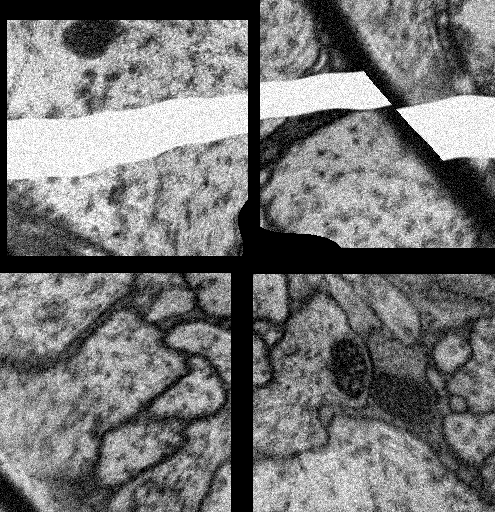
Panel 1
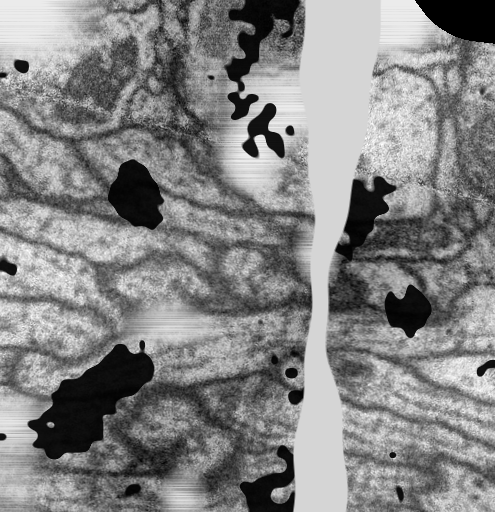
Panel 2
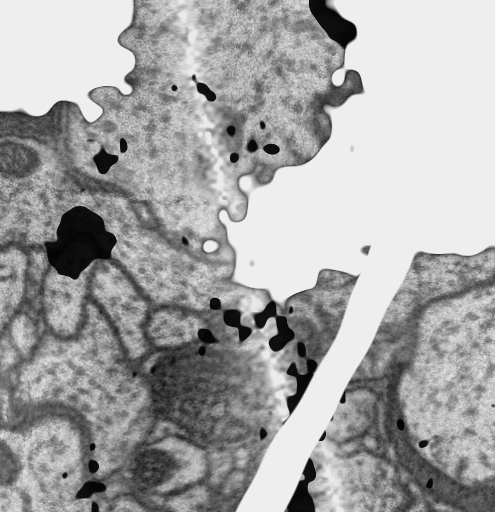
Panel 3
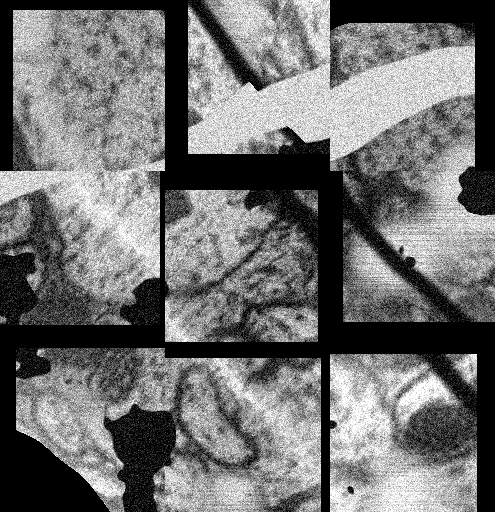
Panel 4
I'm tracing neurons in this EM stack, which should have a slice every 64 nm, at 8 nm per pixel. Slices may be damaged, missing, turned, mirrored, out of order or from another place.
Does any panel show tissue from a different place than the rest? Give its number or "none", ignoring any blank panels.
2

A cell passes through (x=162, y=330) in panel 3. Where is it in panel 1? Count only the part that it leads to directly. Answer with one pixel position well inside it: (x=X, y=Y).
(x=132, y=448)

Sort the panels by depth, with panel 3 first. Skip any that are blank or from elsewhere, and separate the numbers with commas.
3, 4, 1

